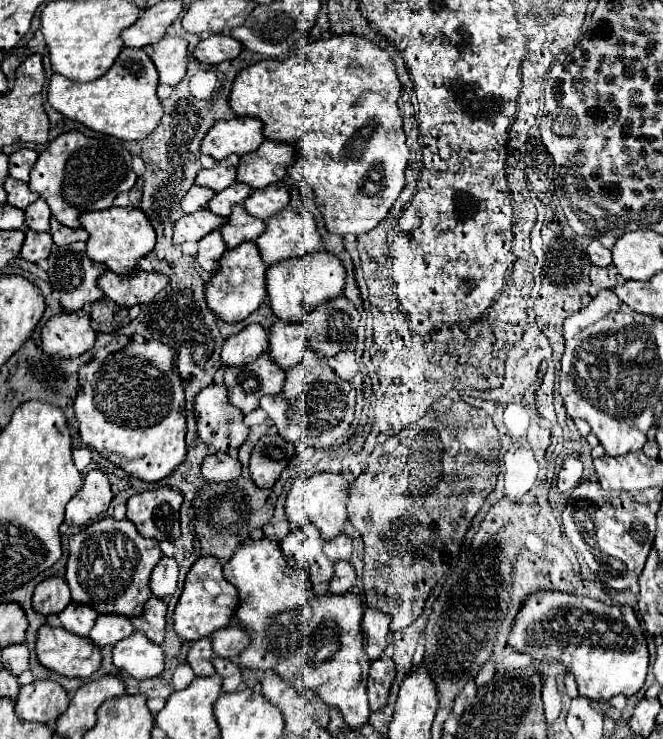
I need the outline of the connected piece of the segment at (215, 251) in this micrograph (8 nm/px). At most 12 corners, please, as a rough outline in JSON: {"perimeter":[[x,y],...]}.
{"perimeter":[[219,231],[199,241],[199,265],[215,273],[227,251]]}

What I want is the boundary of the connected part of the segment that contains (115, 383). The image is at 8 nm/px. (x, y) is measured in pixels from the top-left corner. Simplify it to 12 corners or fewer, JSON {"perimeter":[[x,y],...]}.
{"perimeter":[[173,347],[81,367],[83,445],[161,481],[185,459]]}

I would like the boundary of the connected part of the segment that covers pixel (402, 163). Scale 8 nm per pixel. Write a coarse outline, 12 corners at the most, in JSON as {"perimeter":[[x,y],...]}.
{"perimeter":[[319,39],[235,77],[329,233],[405,189],[391,55]]}

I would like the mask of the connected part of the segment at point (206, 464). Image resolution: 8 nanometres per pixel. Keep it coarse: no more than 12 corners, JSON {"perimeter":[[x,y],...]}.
{"perimeter":[[227,453],[203,459],[207,481],[233,481],[241,475],[241,461]]}

